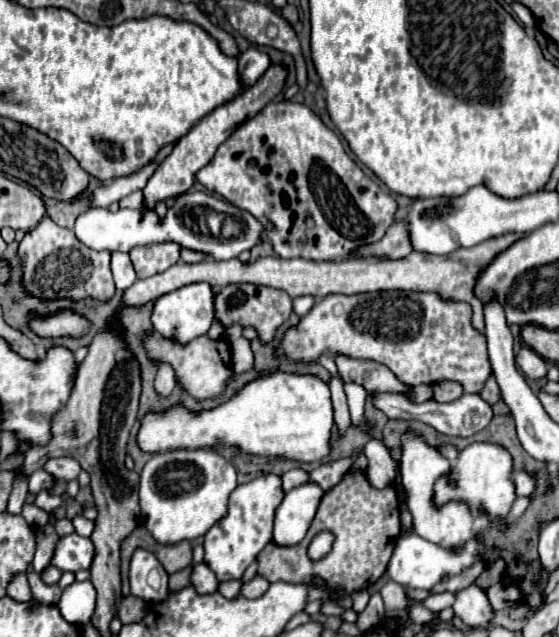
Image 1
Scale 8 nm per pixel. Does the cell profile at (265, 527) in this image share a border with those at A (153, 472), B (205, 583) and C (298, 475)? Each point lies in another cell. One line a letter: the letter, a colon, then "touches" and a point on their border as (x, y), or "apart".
A: touches (225, 514)
B: touches (212, 571)
C: touches (281, 485)

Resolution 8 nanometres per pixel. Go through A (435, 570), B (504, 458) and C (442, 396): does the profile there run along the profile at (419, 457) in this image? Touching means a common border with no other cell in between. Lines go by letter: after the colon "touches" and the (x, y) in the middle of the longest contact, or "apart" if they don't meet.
A: touches (439, 544)
B: touches (448, 502)
C: apart

